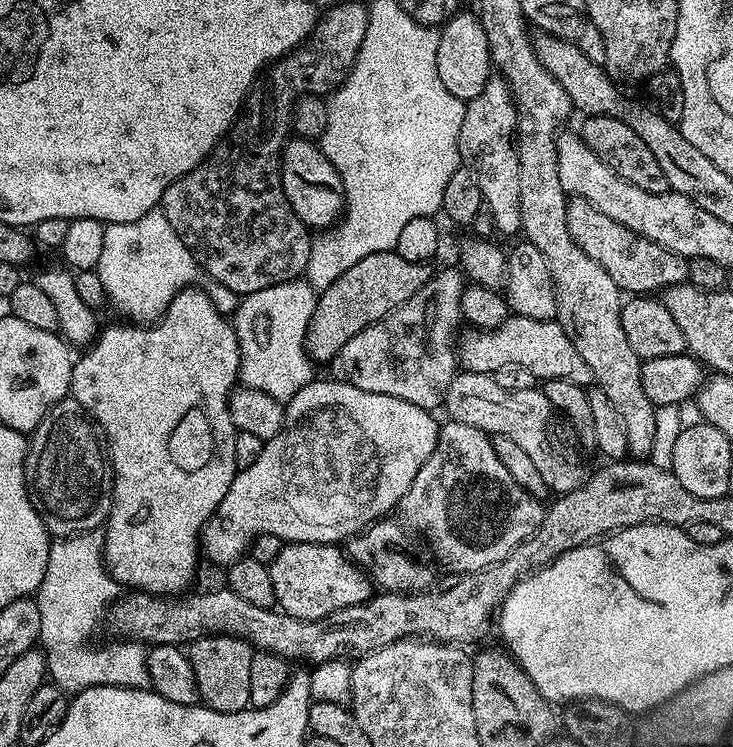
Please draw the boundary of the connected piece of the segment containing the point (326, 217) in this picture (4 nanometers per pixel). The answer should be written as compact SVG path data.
M289 139L280 156L282 190L298 218L309 230L327 230L341 219L344 211L344 183L319 143Z

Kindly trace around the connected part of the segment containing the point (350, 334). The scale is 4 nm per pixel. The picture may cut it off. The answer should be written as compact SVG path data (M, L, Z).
M395 250L366 254L362 262L354 262L354 266L350 266L350 270L342 274L342 278L338 278L316 297L316 309L310 318L310 326L306 330L306 342L304 343L308 355L316 362L320 360L331 362L338 354L338 350L342 350L342 346L346 346L346 342L354 338L354 334L366 330L366 326L378 322L383 316L393 312L399 304L406 302L414 294L418 294L418 290L422 290L422 286L426 286L426 282L434 275L433 269L430 270L428 267L427 263L406 262L406 258L402 258Z

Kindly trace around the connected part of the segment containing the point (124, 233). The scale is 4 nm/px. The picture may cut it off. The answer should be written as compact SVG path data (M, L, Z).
M153 210L142 214L138 222L122 222L110 224L105 227L102 254L99 255L94 271L104 288L104 295L109 301L113 300L124 312L129 312L131 319L136 322L155 322L168 310L168 303L173 300L177 292L189 287L196 286L204 289L205 294L216 303L216 308L222 315L231 317L232 313L240 305L241 297L234 290L222 286L216 280L202 275L198 262L186 250L182 238L174 234L174 226L166 222L163 211Z

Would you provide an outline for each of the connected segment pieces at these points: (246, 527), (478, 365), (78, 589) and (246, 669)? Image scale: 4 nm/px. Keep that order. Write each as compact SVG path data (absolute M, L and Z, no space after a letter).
M313 378L294 398L290 398L284 404L284 426L280 433L274 438L264 441L262 454L258 454L258 462L254 466L246 466L237 471L234 482L230 482L230 490L226 490L226 498L222 498L220 505L214 510L214 514L206 521L198 537L199 547L216 564L227 566L232 564L249 551L252 539L262 534L274 534L281 540L289 544L301 544L302 542L314 542L315 544L335 544L350 540L371 524L389 515L391 508L395 509L401 498L410 490L414 478L418 478L418 470L434 454L434 446L438 442L438 434L441 425L436 424L436 420L429 409L422 406L414 406L414 402L406 402L397 396L390 394L370 394L370 390L358 390L358 386L350 386L335 378L320 380Z
M509 315L508 320L493 332L469 327L458 336L458 364L465 372L491 374L498 370L498 366L522 366L530 370L530 374L534 374L540 382L565 380L585 386L593 383L590 366L586 366L582 354L574 350L574 342L566 338L566 330L562 330L556 320Z
M99 531L79 532L76 536L56 538L48 545L46 572L34 593L40 615L42 651L48 661L51 683L66 694L75 694L94 686L118 686L134 690L149 690L152 683L148 673L145 645L121 639L101 648L87 648L84 643L92 631L102 624L106 609L122 595L121 585L102 566L104 538Z
M206 634L187 645L188 661L198 682L199 703L219 712L241 712L250 705L250 658L253 647L237 636Z

